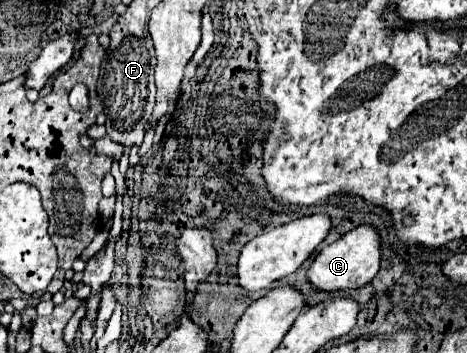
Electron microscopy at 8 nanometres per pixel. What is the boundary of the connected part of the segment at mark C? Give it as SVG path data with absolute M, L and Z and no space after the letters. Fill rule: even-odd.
M360 224L348 234L344 234L340 240L336 240L334 244L326 246L316 256L316 260L308 270L308 280L318 290L328 290L328 292L342 290L342 288L358 288L370 282L378 274L380 258L382 258L382 238L378 228L374 224Z

